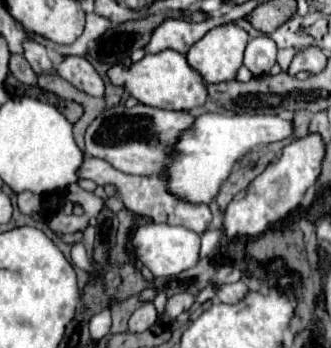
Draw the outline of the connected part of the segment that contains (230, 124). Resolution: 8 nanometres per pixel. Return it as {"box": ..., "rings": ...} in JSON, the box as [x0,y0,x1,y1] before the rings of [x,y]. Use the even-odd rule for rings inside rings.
{"box":[161,109,291,204],"rings":[[[221,109],[205,112],[193,120],[189,130],[183,130],[171,148],[165,148],[165,170],[161,172],[171,194],[193,204],[211,204],[223,182],[229,178],[235,162],[259,144],[277,142],[291,136],[291,120],[275,114],[235,114]],[[217,144],[217,148],[213,148]]]}

